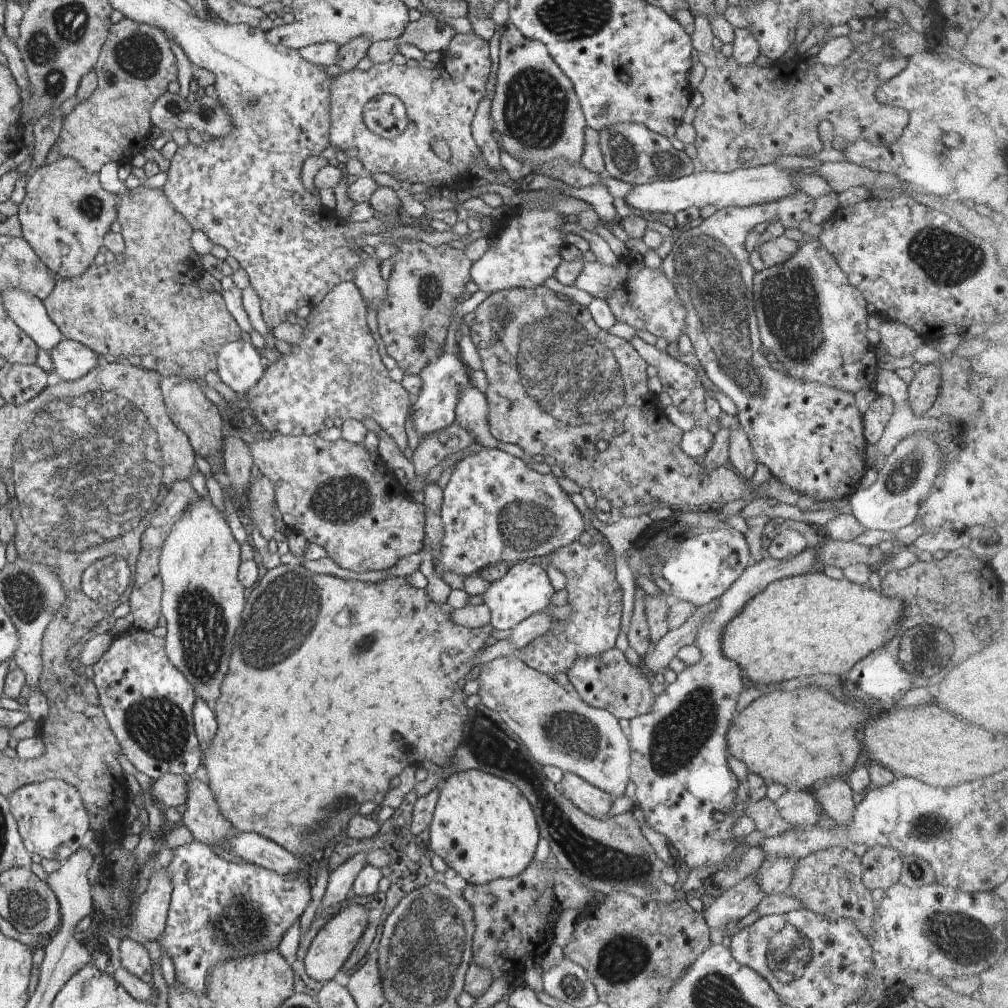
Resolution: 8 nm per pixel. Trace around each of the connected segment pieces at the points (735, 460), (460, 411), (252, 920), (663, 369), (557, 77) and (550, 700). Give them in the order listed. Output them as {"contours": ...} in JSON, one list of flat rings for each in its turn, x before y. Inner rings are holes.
{"contours":[[[732,425,729,429,729,466,735,470,738,476,742,476,746,481,751,481,756,472,757,462,750,442,741,427]],[[472,383,466,384,458,396,455,423,466,428,480,447,498,447,498,441,493,439,488,428,487,398]],[[198,840,178,846,174,850,172,862,165,868,170,874,173,893,159,944,172,958,178,984,192,990,198,998,206,995,206,978,216,964,276,950,284,934,308,908,313,887,312,881,302,874,297,878,289,878,255,863,230,862,218,856,213,849]],[[638,336,628,342,634,348,633,354,638,354,647,366,656,369,663,393,668,394,680,412,694,415,705,410,707,394,693,366,661,352,656,346,646,344]],[[513,23,507,24,504,34,500,34,497,40,500,44,499,66,495,93,490,102,490,117,498,136,499,147,516,158,523,167,529,165,530,173,538,172,540,162,552,164,556,160,564,160,574,166,581,164,587,123,570,80,554,63,546,46,538,40,523,36]],[[518,654,489,661,478,676,480,702,502,718,517,736,548,740,558,756,572,760,578,768,570,772,614,798,626,792,631,781,632,750,619,720,604,709,597,709,570,696,554,679,527,666]]]}

